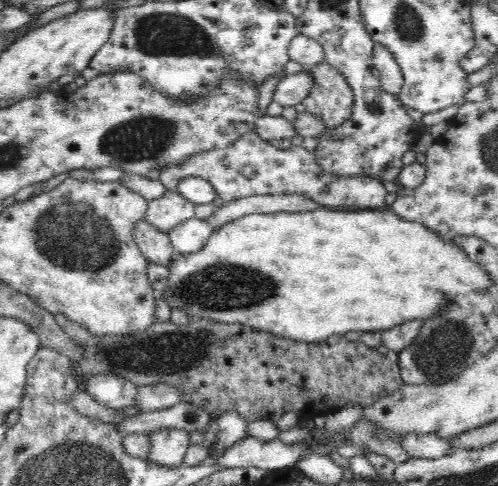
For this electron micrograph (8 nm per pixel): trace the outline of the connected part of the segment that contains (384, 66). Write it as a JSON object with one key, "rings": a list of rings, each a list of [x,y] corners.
{"rings":[[[375,43],[372,57],[384,91],[398,96],[404,85],[400,64],[382,43]]]}

